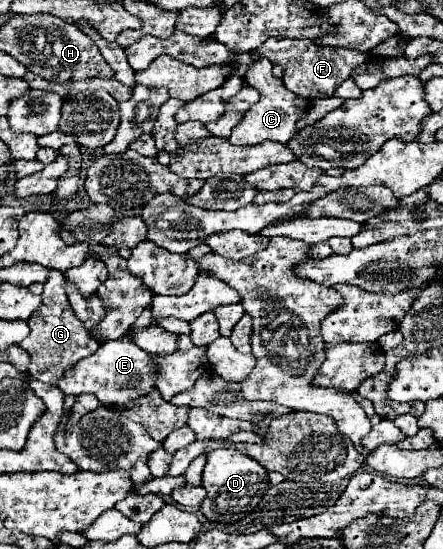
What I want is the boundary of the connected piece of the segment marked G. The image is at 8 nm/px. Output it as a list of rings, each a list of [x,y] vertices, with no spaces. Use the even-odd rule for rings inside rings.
[[[49,270],[49,280],[43,290],[43,306],[27,320],[31,334],[21,342],[21,346],[29,352],[29,374],[45,384],[57,384],[63,378],[63,372],[77,364],[81,358],[91,356],[99,342],[87,332],[83,322],[75,316],[69,298],[65,294],[65,278],[61,272]]]

